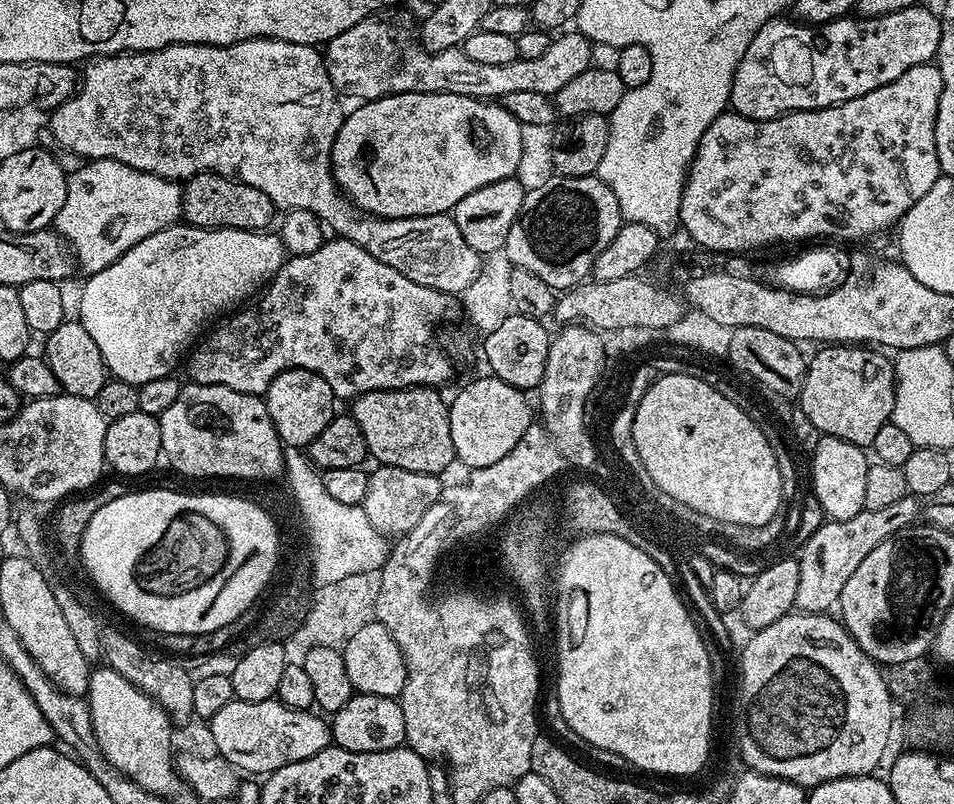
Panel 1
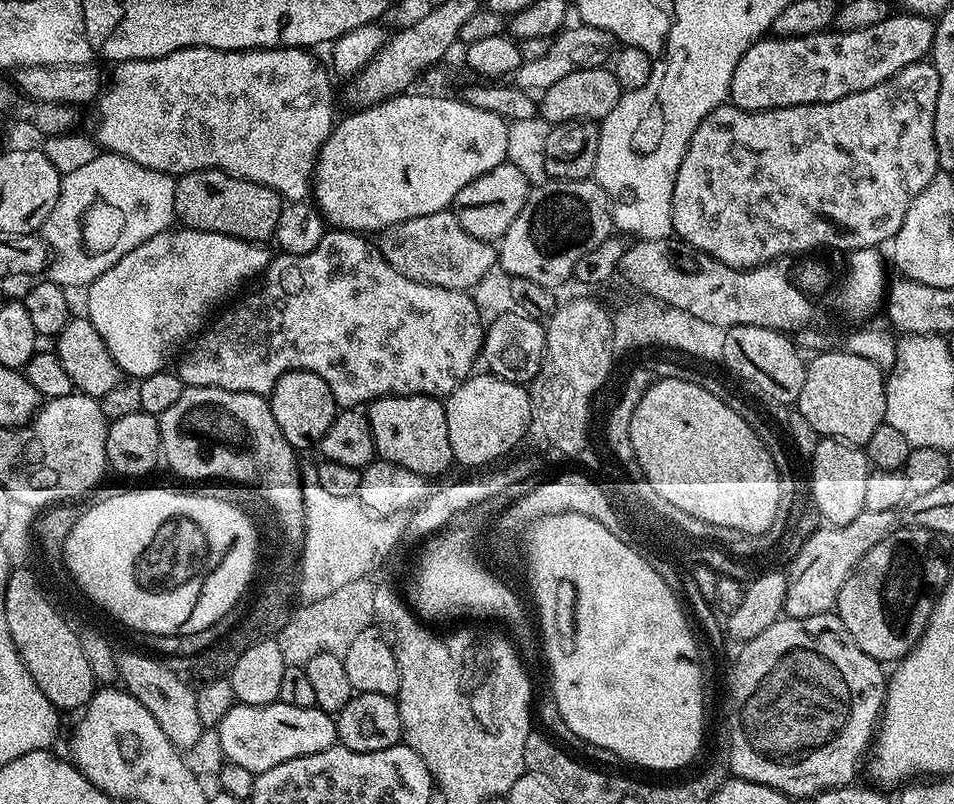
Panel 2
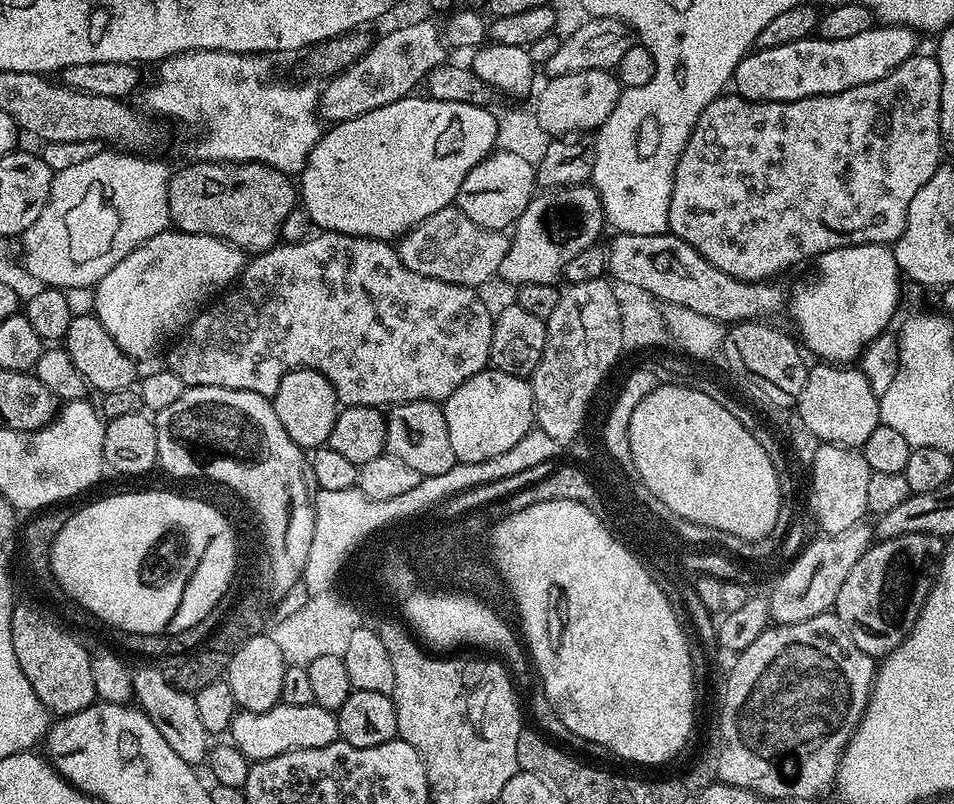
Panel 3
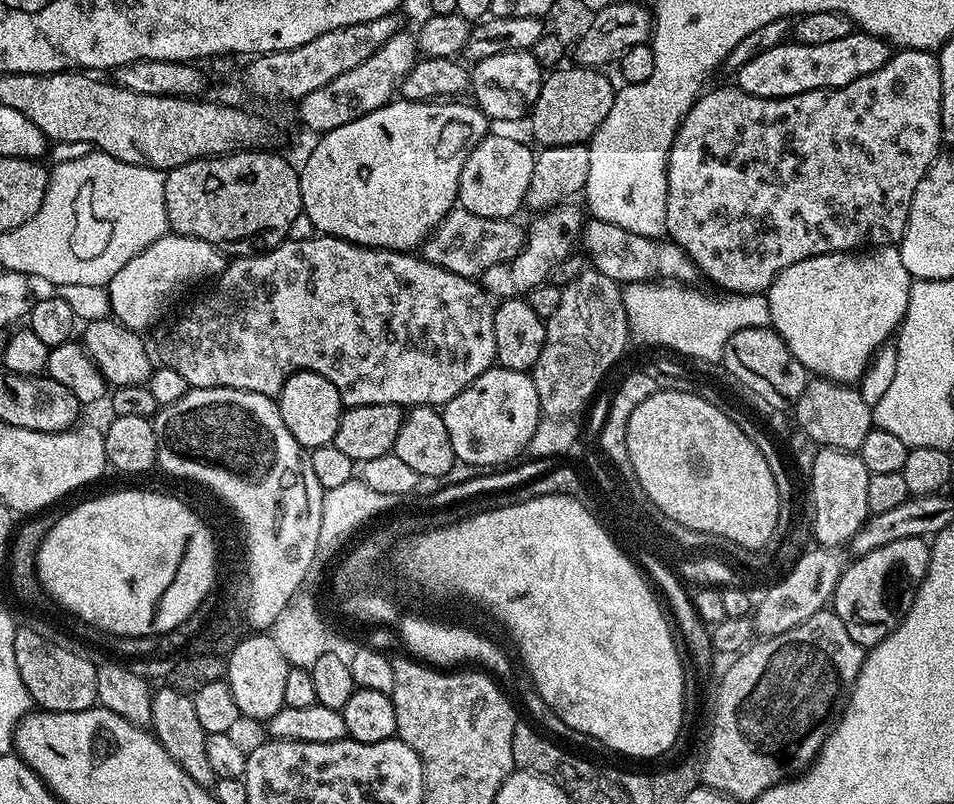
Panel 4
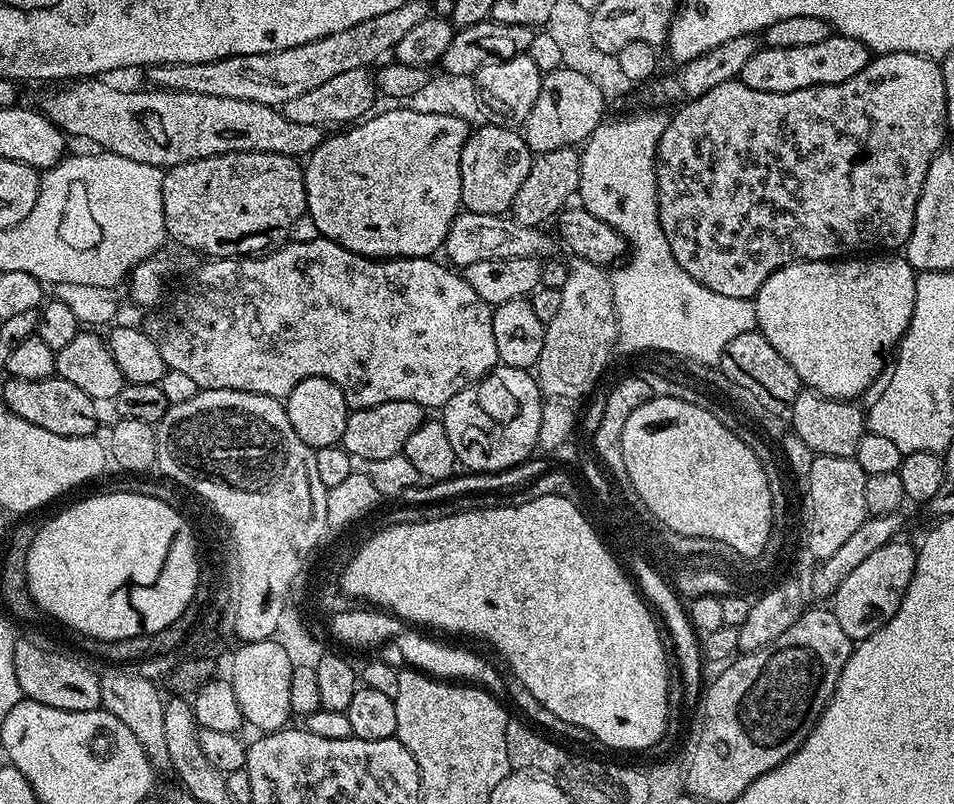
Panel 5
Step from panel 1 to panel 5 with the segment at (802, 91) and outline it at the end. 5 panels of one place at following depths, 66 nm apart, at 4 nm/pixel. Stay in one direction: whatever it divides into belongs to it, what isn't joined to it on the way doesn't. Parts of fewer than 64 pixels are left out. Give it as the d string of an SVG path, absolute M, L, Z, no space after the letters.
M834 34L826 42L814 42L814 46L794 46L793 48L769 48L761 46L742 66L738 79L750 90L767 92L789 92L802 90L819 84L837 84L854 78L858 70L868 64L870 50L861 40Z

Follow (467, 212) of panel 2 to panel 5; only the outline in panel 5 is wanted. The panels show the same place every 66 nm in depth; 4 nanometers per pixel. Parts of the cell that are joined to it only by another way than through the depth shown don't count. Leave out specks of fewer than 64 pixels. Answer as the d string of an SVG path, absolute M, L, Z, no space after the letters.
M487 122L473 127L462 146L461 205L467 211L478 214L507 213L512 207L514 194L518 194L522 182L526 182L526 174L530 174L533 159L534 154L526 146L524 137L519 131Z

